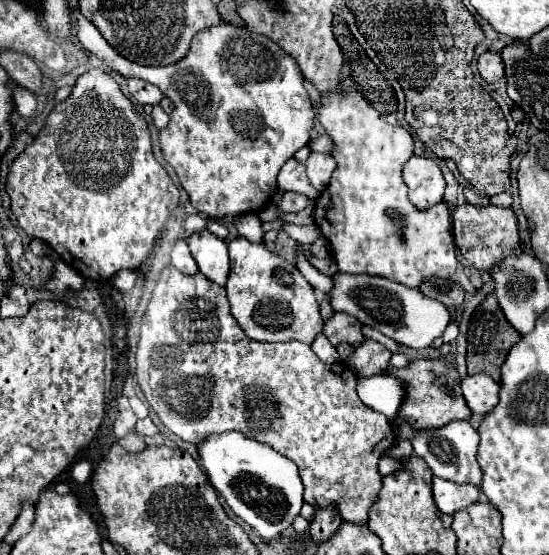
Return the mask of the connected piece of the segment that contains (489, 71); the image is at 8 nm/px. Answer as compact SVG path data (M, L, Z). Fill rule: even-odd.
M485 52L481 58L479 58L479 74L485 82L497 82L505 76L505 66L503 66L503 60L499 54L495 52Z

